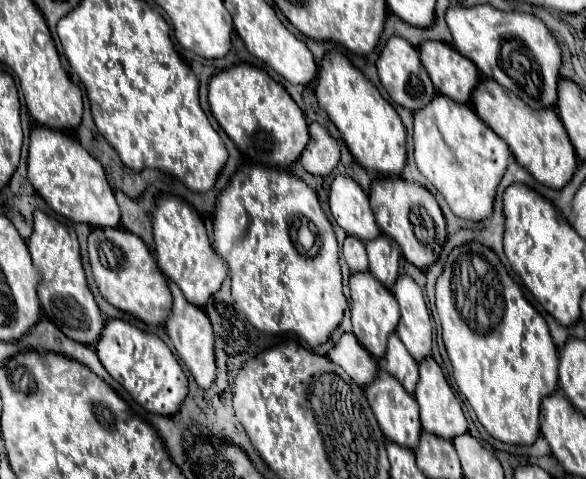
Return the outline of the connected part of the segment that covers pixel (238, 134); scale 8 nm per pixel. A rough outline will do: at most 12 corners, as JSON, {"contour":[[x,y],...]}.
{"contour":[[264,69],[210,79],[212,115],[260,165],[288,169],[308,123]]}

